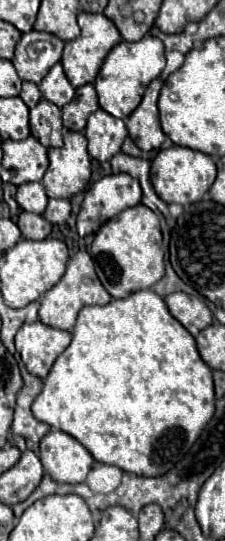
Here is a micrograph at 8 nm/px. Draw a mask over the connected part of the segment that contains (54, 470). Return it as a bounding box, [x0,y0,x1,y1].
[39,431,95,483]

